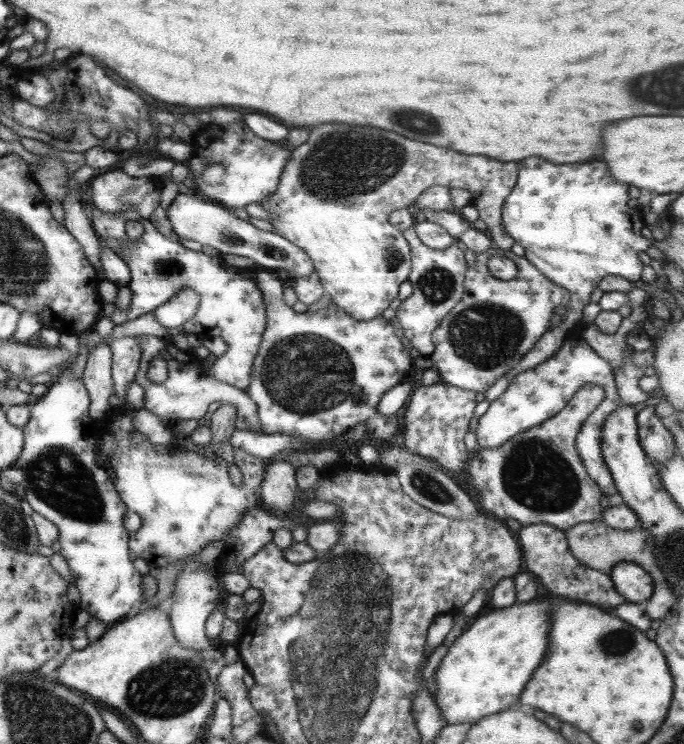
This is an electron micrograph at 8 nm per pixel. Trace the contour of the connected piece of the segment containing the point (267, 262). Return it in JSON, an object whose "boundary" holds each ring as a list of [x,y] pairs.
{"boundary":[[[184,190],[178,192],[171,201],[170,207],[167,208],[166,216],[178,238],[195,240],[202,246],[211,246],[219,255],[245,256],[259,266],[259,269],[281,268],[293,274],[295,278],[314,272],[311,259],[301,248],[297,248],[297,245],[291,244],[277,233],[259,230],[249,221],[239,219],[229,213],[228,209],[196,198],[193,193]]]}

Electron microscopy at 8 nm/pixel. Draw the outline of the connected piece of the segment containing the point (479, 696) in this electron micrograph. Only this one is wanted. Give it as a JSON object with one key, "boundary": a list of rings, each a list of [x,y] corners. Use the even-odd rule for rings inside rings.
{"boundary":[[[547,600],[514,603],[485,615],[478,615],[463,629],[461,635],[447,647],[446,654],[433,674],[435,694],[432,698],[435,705],[439,707],[441,718],[445,719],[445,725],[473,724],[484,716],[509,709],[513,702],[519,700],[521,688],[527,684],[533,668],[541,664],[541,656],[545,656],[545,640],[549,630],[549,607],[551,606]]]}

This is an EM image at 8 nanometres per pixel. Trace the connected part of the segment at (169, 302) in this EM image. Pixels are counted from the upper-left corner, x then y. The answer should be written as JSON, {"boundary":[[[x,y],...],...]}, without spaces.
{"boundary":[[[181,288],[177,294],[157,305],[152,312],[155,321],[163,329],[179,328],[194,316],[201,298],[191,288]]]}

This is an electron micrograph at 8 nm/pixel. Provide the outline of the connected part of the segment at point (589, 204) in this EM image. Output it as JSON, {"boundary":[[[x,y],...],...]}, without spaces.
{"boundary":[[[529,156],[525,160],[517,162],[519,174],[517,182],[511,192],[505,197],[501,208],[501,227],[503,231],[519,244],[524,250],[524,257],[531,263],[547,280],[569,292],[569,300],[565,307],[567,312],[561,318],[563,321],[554,328],[548,329],[534,346],[515,364],[513,369],[500,376],[493,385],[484,393],[487,402],[495,401],[509,385],[513,376],[519,372],[535,368],[557,352],[565,340],[566,334],[581,319],[581,312],[585,304],[589,304],[589,294],[598,288],[598,282],[605,276],[620,276],[629,282],[641,279],[645,266],[638,259],[639,252],[647,250],[652,242],[639,233],[645,225],[642,215],[637,210],[631,210],[627,206],[627,186],[621,182],[615,182],[605,164],[585,162],[585,164],[551,164],[547,160],[541,160],[537,156]]]}

